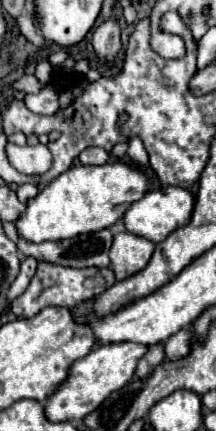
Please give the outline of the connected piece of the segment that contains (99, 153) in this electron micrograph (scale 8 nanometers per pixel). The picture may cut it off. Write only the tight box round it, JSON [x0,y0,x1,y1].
[78,148,110,166]

